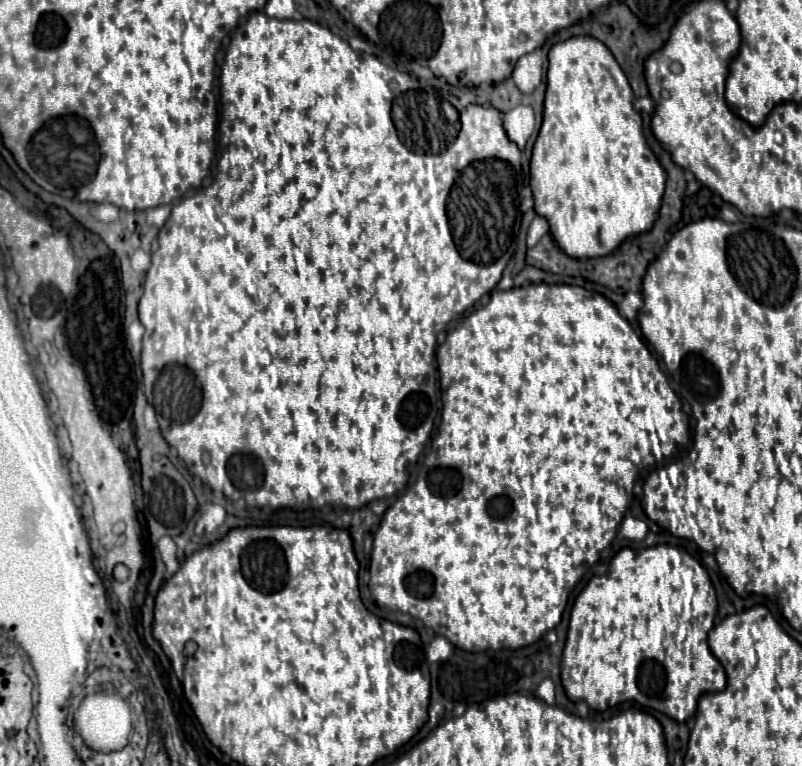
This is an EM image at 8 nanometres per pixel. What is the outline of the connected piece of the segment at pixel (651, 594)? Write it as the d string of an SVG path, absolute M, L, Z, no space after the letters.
M654 545L654 547L644 547L644 549L622 549L620 553L616 553L616 557L610 561L608 571L604 575L596 575L588 581L588 585L580 591L580 595L574 601L572 607L572 615L570 615L570 627L568 627L568 639L566 639L566 647L564 647L564 655L561 661L561 681L566 695L572 701L586 701L592 709L596 711L606 711L608 707L614 707L618 703L624 701L634 701L644 709L656 709L660 713L666 713L668 717L676 719L676 721L686 721L688 717L692 717L696 713L696 705L698 705L698 697L706 691L714 693L714 691L722 691L726 687L726 673L722 663L710 653L708 647L708 631L714 627L714 617L716 617L716 591L710 583L710 577L706 573L706 569L686 551L672 547L672 545Z

